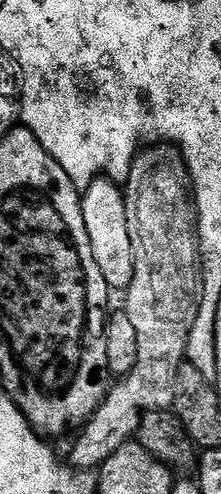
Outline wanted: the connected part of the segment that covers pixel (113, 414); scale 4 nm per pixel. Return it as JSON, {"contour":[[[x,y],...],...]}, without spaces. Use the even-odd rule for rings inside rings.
{"contour":[[[167,142],[147,146],[140,151],[131,163],[131,173],[125,181],[125,199],[127,202],[127,225],[129,242],[133,242],[133,282],[125,290],[129,322],[133,322],[133,331],[137,333],[137,366],[131,373],[122,377],[119,384],[110,389],[103,405],[83,425],[74,437],[70,463],[79,470],[95,470],[104,464],[123,444],[128,443],[138,433],[139,423],[144,412],[167,410],[174,405],[177,390],[177,374],[187,359],[186,344],[189,334],[202,305],[202,270],[199,241],[196,233],[197,209],[195,193],[191,182],[191,172],[183,161],[183,153],[178,147]]]}

